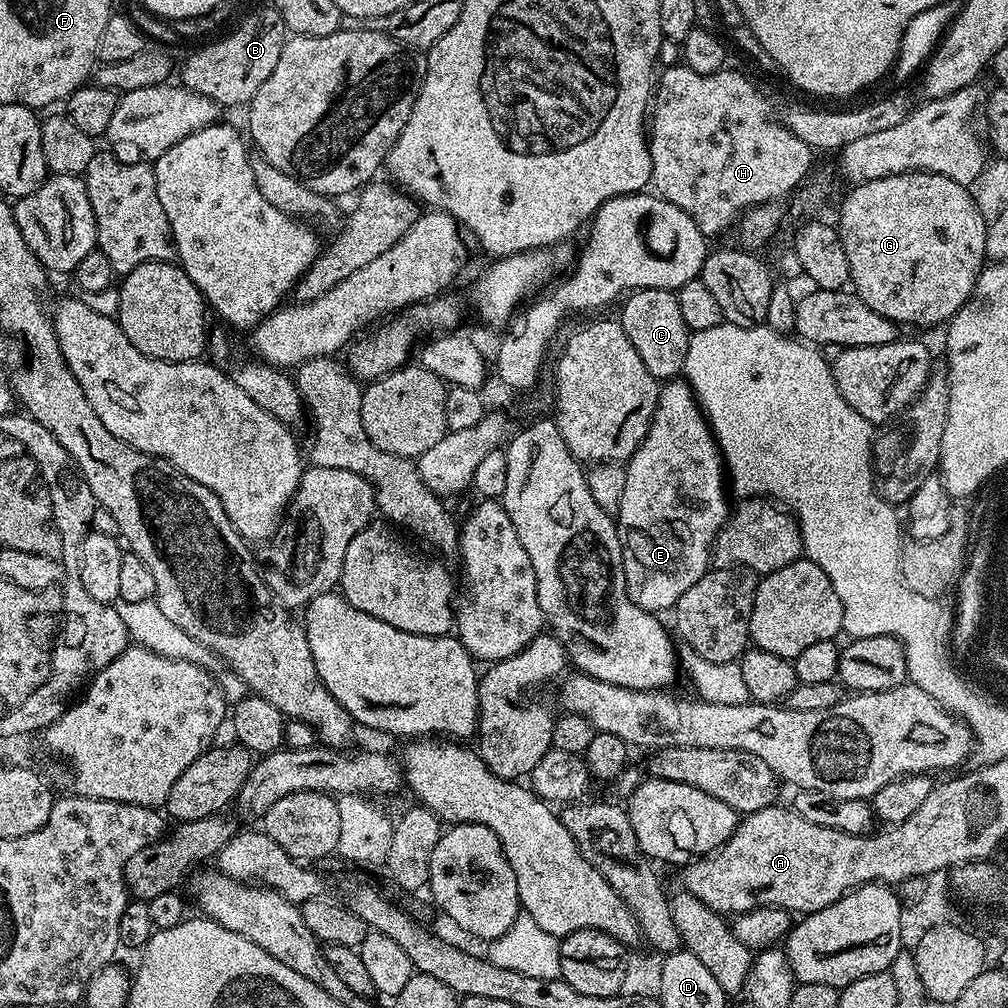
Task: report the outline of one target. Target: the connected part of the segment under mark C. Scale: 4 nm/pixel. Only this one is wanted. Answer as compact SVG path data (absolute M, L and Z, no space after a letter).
M637 288L624 302L624 309L618 313L618 319L622 330L626 330L626 338L630 338L634 350L638 350L646 370L650 370L650 374L654 374L654 378L661 382L677 379L684 371L690 333L682 319L676 292Z

